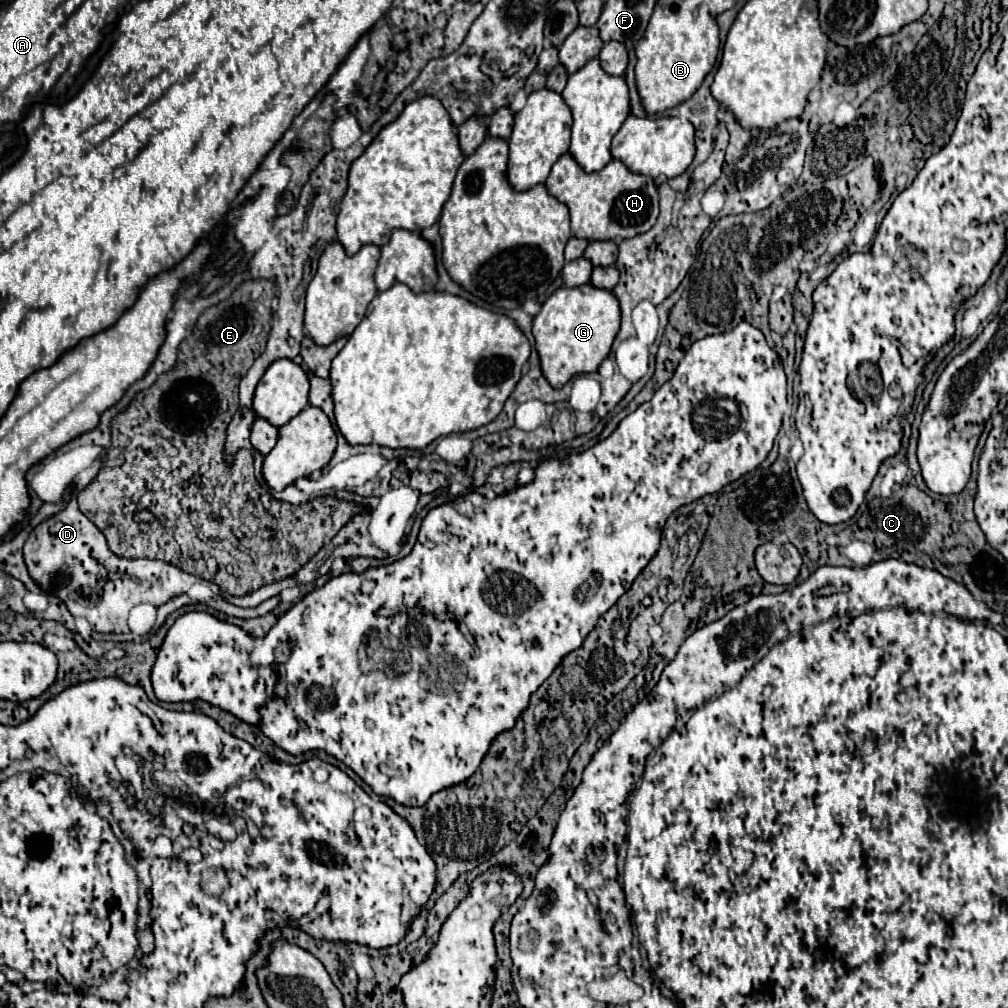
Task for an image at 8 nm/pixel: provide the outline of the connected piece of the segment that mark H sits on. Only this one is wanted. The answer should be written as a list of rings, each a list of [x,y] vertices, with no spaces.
[[[565,153],[553,165],[545,185],[547,185],[547,189],[553,197],[557,197],[561,203],[565,203],[569,207],[573,235],[575,237],[585,237],[589,241],[609,241],[609,239],[619,241],[619,239],[635,237],[639,233],[649,231],[655,225],[657,217],[659,217],[659,191],[657,191],[655,179],[647,177],[647,175],[641,175],[641,173],[629,171],[619,159],[613,159],[611,163],[607,163],[599,171],[587,173],[587,171],[583,171],[583,167],[575,161],[575,157],[571,153]]]

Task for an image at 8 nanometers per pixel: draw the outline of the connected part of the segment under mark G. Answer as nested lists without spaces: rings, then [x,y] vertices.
[[[591,283],[557,289],[543,303],[533,321],[533,335],[541,357],[541,367],[549,383],[553,383],[553,387],[563,387],[577,373],[597,371],[601,361],[611,351],[611,345],[619,333],[619,323],[621,309],[613,291],[593,287]]]

